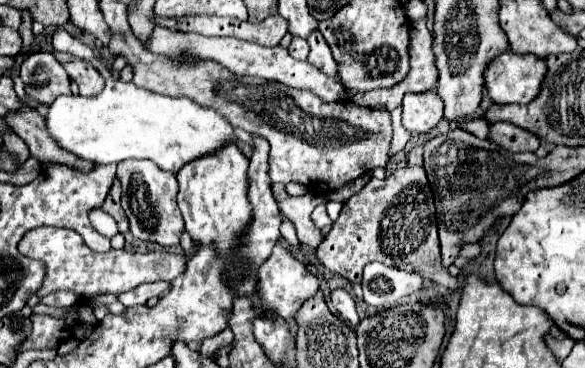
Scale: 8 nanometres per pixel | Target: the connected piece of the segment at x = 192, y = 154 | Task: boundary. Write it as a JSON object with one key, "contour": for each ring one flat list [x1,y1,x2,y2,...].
{"contour":[[113,74,105,76,103,92,93,98,59,96,53,102,53,106,49,108,47,128,49,128,51,136,59,142,59,146,63,146,65,150,73,152,79,158,85,158,85,160,91,160,97,164,123,162,129,158,153,160,161,170,171,172,171,174,177,174,187,162,215,154,229,142,237,140,233,126,215,108,201,106,201,104,193,102,191,98,173,98,173,96,155,94,151,90,143,90,143,88,135,86,133,82,123,82]]}

